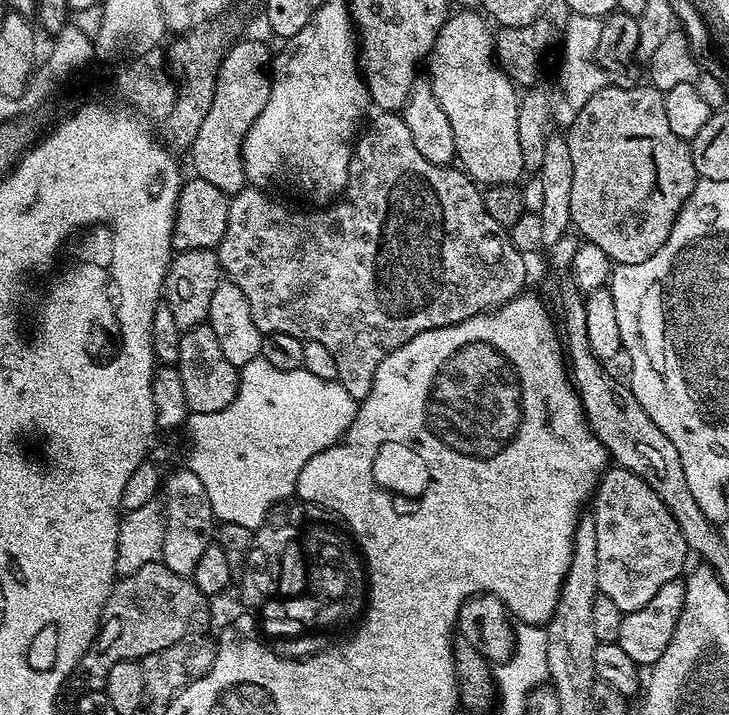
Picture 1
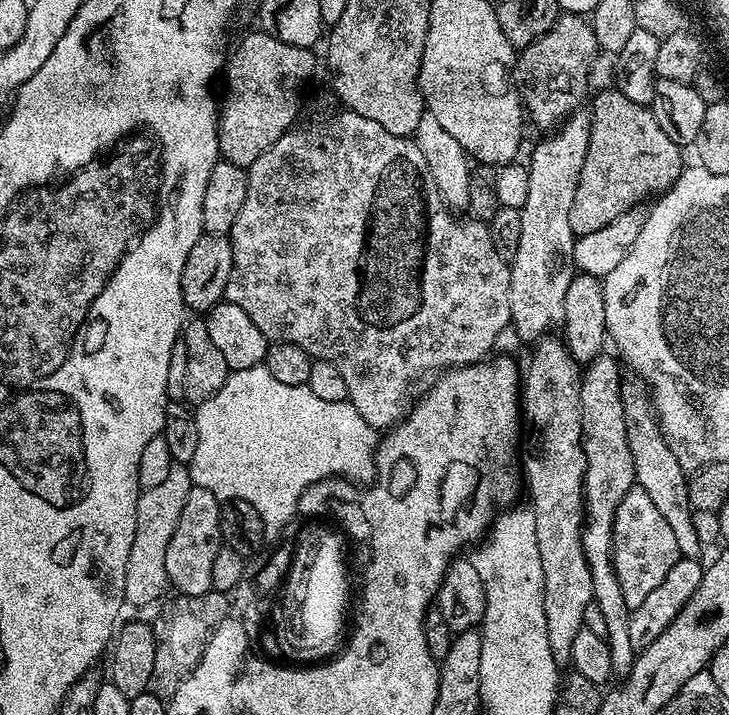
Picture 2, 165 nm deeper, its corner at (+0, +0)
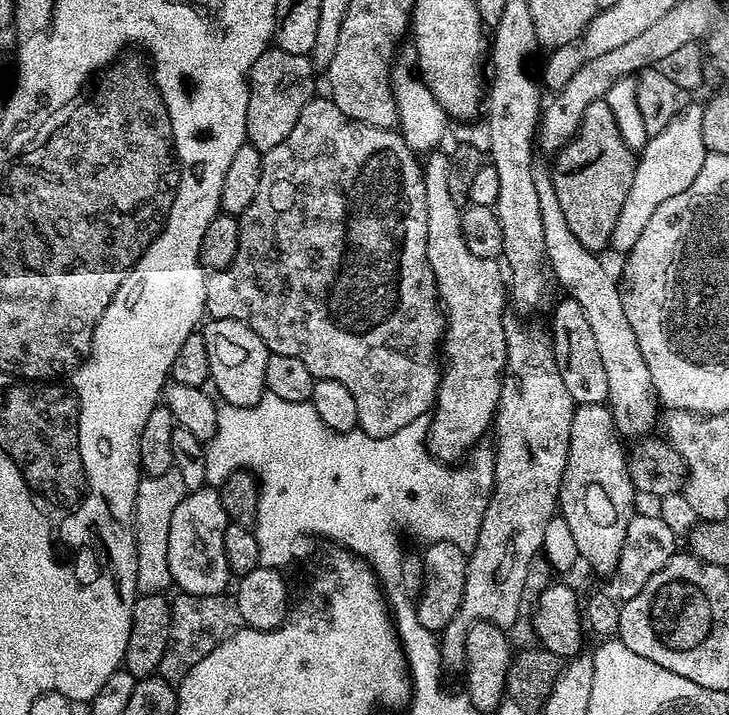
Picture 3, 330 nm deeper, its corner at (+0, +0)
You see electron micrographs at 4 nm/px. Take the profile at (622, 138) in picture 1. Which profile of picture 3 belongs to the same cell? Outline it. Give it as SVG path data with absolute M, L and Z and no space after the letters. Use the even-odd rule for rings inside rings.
M603 100L590 102L582 114L580 128L572 141L555 153L550 169L559 205L574 237L592 253L599 253L600 244L607 245L622 210L623 198L636 173L633 153L622 142L610 106Z

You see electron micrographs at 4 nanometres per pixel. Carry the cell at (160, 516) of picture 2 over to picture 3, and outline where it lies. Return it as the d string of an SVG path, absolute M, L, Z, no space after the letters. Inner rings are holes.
M170 471L157 476L144 476L138 486L136 495L136 591L139 595L164 594L173 587L172 575L170 574L170 518L178 507L178 502L189 490L182 482L182 474Z

